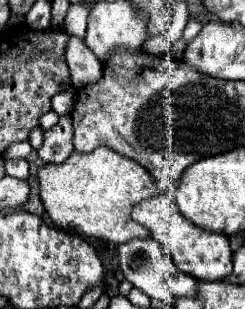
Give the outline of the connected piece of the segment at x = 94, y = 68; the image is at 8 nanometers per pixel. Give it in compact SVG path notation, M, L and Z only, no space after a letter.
M72 36L66 46L66 60L74 88L80 90L80 86L88 86L102 78L102 64L92 54L92 50L88 50L88 46L76 36Z

